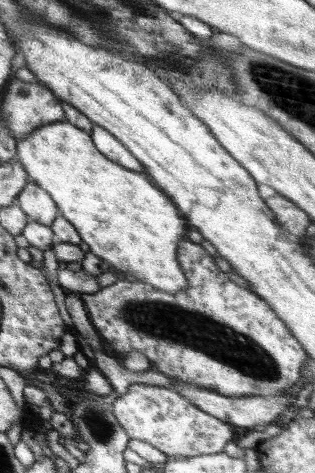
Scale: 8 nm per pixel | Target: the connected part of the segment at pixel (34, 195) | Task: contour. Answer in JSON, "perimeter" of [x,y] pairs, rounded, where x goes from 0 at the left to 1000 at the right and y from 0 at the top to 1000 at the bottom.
{"perimeter":[[[105,385],[76,393],[51,423],[92,463],[152,480],[194,450],[159,410]]]}

